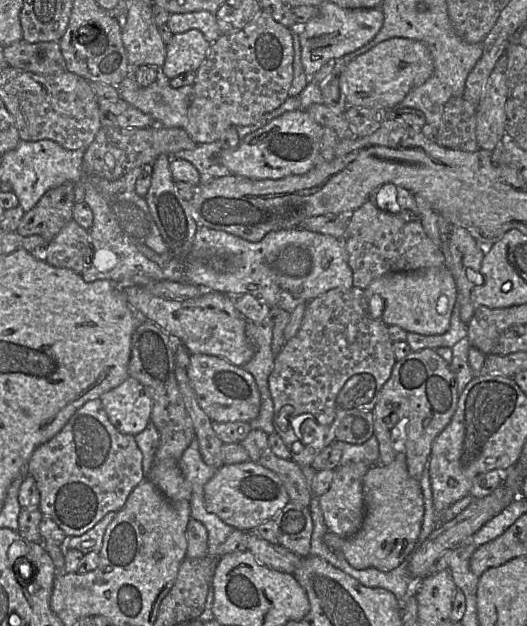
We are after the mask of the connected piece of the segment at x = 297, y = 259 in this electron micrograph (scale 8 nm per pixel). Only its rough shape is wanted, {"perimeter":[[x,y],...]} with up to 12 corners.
{"perimeter":[[136,167],[86,179],[85,282],[168,280],[289,313],[353,286],[344,240],[198,226],[177,259]]}

